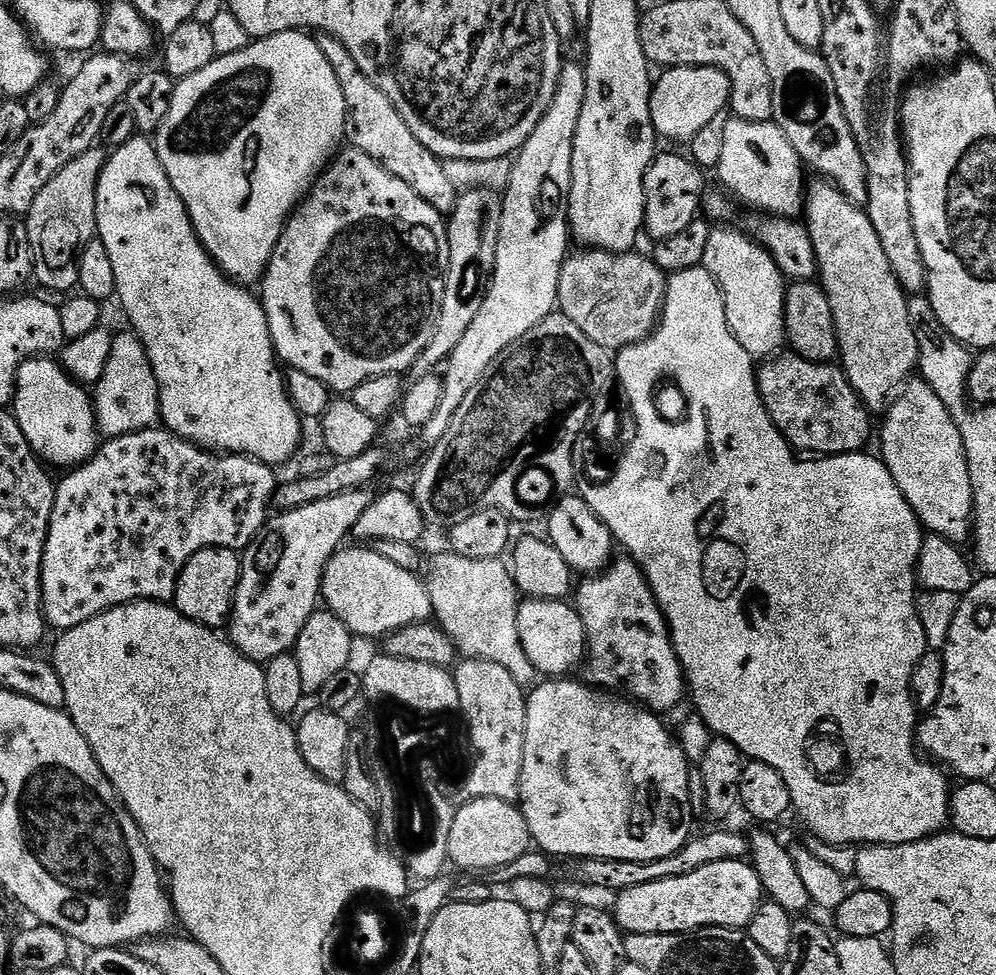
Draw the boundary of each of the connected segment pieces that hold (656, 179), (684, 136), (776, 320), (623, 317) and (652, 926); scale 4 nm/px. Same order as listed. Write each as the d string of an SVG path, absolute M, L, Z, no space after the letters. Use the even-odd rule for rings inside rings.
M661 151L650 162L644 175L644 227L649 241L670 238L679 234L690 222L698 219L702 212L705 169L698 167L687 155Z
M669 68L659 73L652 85L650 114L656 135L661 141L673 140L676 144L691 145L694 134L702 126L717 123L726 112L732 98L730 78L720 68Z
M737 230L733 236L720 236L720 240L710 240L706 246L706 254L702 267L710 273L716 280L716 285L720 287L720 293L724 299L726 306L726 322L730 326L730 330L734 334L734 338L738 338L738 342L742 346L742 350L746 350L746 354L750 354L754 358L771 358L781 351L780 347L786 344L786 318L784 317L784 293L786 291L786 277L780 273L778 266L774 262L774 258L765 248L761 248L751 235L744 236L744 232Z
M601 248L591 250L576 250L565 260L560 277L558 278L559 311L590 342L598 342L598 346L609 350L629 348L651 336L652 331L660 322L660 314L664 310L664 295L668 289L668 276L647 255L639 256L639 251L630 252L603 252Z
M727 860L702 866L702 870L694 870L694 874L682 874L682 878L662 878L662 882L646 882L646 886L630 886L630 890L622 890L615 900L616 924L628 934L674 934L711 927L744 930L760 909L762 889L758 882L758 874L752 869L751 863L744 860Z

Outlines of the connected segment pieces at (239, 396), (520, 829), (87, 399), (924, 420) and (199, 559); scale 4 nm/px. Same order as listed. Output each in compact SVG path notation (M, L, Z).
M138 134L121 148L115 149L105 159L104 169L98 178L96 226L98 238L106 246L106 251L110 254L110 262L114 265L116 296L118 301L120 300L121 306L124 307L129 322L132 323L130 325L131 331L144 344L148 361L151 362L154 370L154 378L160 387L160 420L163 427L174 435L181 436L184 440L190 440L194 444L199 444L202 448L215 450L220 454L253 456L256 460L273 466L286 463L293 455L292 460L297 455L296 447L300 444L302 417L292 404L292 399L288 397L286 376L283 371L280 373L282 364L276 355L276 348L272 344L272 335L268 329L268 318L264 313L261 297L257 293L255 296L252 290L249 290L245 285L237 284L235 280L231 280L218 267L211 254L204 249L204 243L196 237L190 214L186 210L182 198L178 198L178 190L174 190L174 186L158 158L156 145L151 139Z
M502 798L468 800L456 808L454 826L450 826L448 859L460 868L487 874L491 868L506 866L514 858L522 858L533 847L533 829L526 822L523 812L513 801Z
M52 358L27 360L18 370L14 415L26 442L41 461L79 466L96 455L98 429L96 406L89 389L64 371L64 365Z
M912 378L905 383L895 399L889 403L882 419L884 425L881 428L879 425L878 428L879 455L890 470L894 482L898 482L898 490L902 490L906 502L910 502L925 533L946 538L957 546L963 545L963 540L967 541L972 535L974 498L966 450L956 419L952 417L942 398L938 398L938 394L934 394L934 390L930 390L930 386L922 378Z
M204 548L194 554L176 580L174 607L186 618L206 628L220 630L223 624L225 627L229 623L232 604L236 600L241 559L241 553L231 548Z

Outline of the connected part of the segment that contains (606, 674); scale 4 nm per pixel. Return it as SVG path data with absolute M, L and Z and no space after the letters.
M613 559L603 572L581 579L584 581L579 581L575 589L574 607L582 618L589 646L582 680L600 690L627 694L643 707L665 714L683 700L685 703L684 671L668 632L668 619L662 614L644 571L635 560L623 559Z

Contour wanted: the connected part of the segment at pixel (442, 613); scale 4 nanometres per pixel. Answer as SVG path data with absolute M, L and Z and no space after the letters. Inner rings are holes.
M445 550L432 560L432 573L426 576L432 599L432 616L465 657L498 662L521 686L537 683L535 666L526 658L518 638L518 610L521 595L516 591L511 567L503 559L466 558Z

